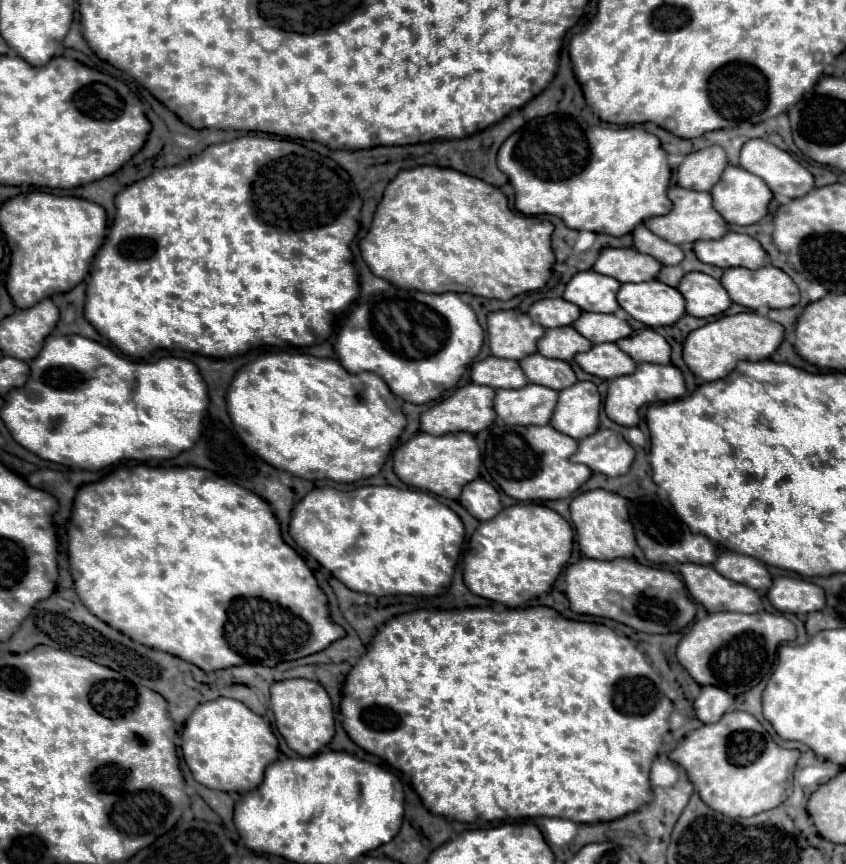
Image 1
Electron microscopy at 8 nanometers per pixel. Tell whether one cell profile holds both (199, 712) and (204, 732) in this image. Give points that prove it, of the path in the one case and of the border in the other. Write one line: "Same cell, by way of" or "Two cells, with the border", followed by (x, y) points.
Same cell, by way of (196, 729)

